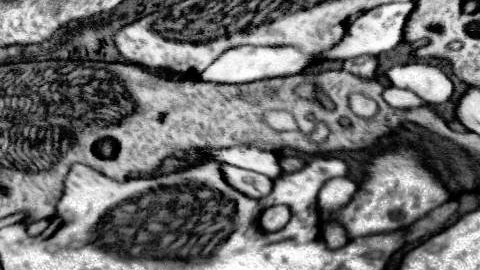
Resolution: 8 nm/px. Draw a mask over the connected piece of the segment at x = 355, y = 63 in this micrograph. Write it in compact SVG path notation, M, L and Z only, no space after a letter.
M360 55L356 59L348 59L344 61L344 69L356 77L362 79L376 79L376 71L378 71L378 57L374 55Z

